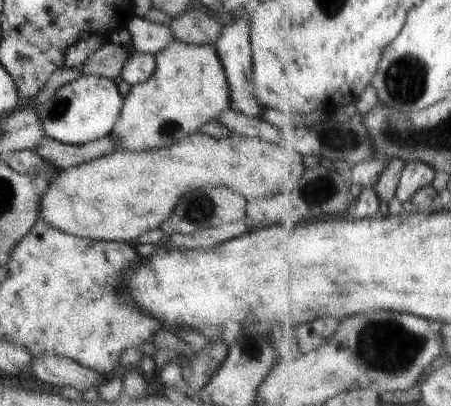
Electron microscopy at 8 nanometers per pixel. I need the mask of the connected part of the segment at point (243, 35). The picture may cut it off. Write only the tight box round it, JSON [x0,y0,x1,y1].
[214,16,264,118]

